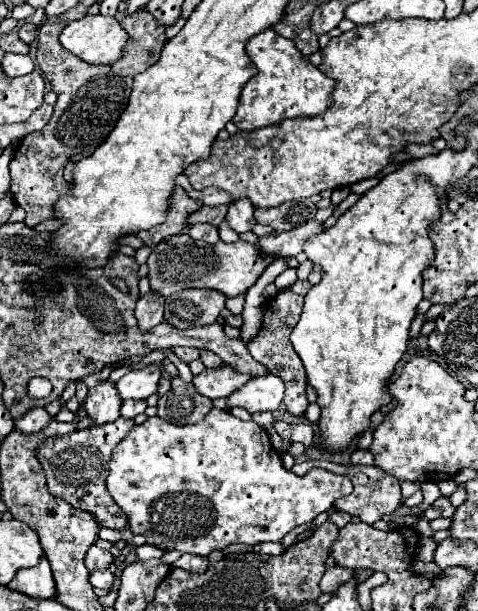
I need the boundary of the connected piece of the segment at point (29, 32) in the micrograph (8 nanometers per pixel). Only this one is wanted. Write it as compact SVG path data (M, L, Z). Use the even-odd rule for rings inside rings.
M25 23L24 26L20 26L18 36L20 36L20 40L26 42L26 44L32 44L32 42L36 42L37 32L35 25Z

